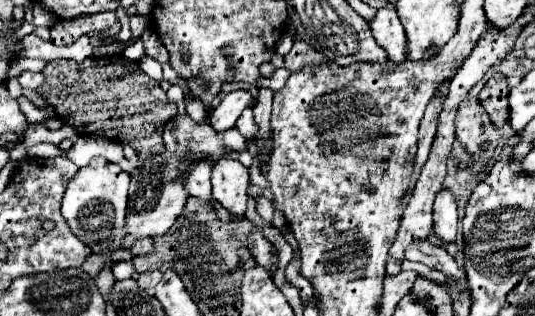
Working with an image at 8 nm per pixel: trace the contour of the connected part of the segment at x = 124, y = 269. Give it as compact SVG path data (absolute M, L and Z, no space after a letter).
M132 261L118 262L112 267L113 276L118 281L130 278L134 271Z

